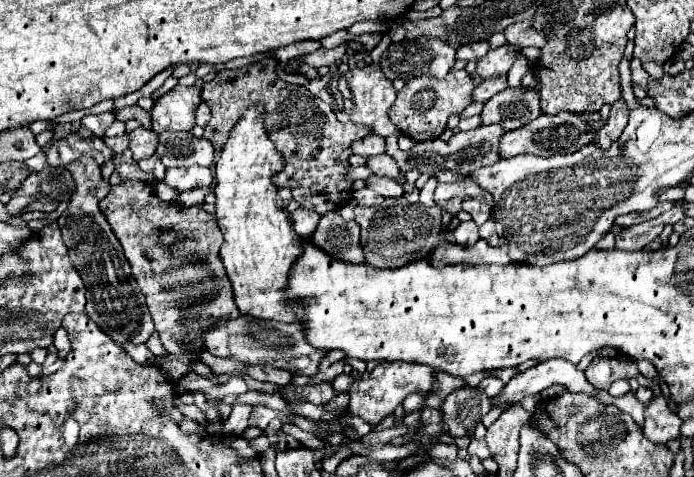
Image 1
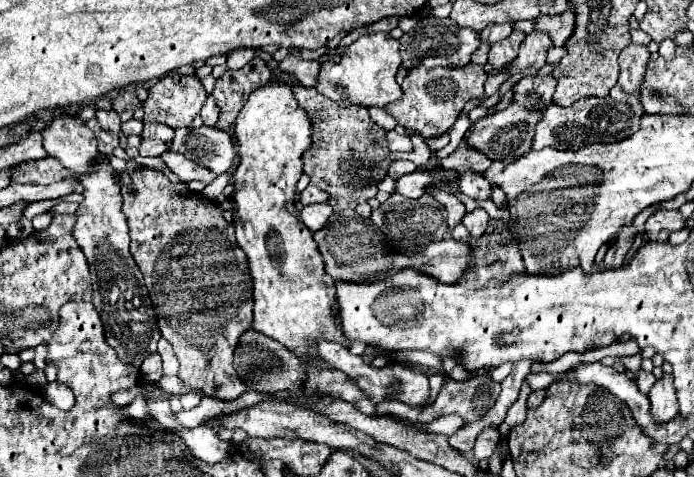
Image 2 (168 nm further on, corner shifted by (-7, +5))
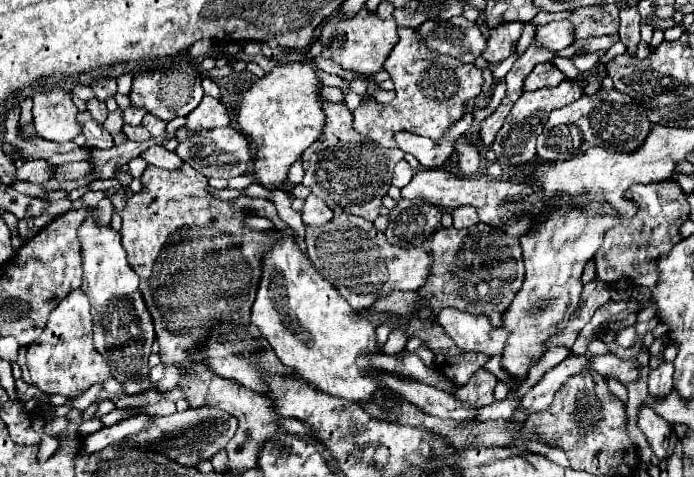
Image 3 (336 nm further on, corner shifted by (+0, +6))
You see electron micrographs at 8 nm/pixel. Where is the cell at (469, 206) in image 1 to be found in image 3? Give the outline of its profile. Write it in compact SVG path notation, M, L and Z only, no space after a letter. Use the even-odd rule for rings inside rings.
M462 136L456 142L456 152L458 152L458 170L464 176L472 176L478 170L480 164L480 154L476 150L476 146L468 144L468 140L464 140Z

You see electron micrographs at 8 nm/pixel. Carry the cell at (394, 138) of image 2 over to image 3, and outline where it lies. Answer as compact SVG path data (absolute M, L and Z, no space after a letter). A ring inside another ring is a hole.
M464 114L458 122L454 122L446 130L446 134L440 140L422 138L422 136L416 136L410 132L398 132L398 134L394 134L394 140L400 150L416 156L420 160L422 168L434 168L434 166L440 166L454 152L454 144L458 140L458 136L468 132L472 122L474 122L472 114Z

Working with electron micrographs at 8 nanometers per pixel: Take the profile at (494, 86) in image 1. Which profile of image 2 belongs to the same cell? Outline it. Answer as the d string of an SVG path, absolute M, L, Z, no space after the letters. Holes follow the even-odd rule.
M533 31L531 35L527 35L527 39L521 43L519 47L519 55L517 59L505 67L511 75L523 71L525 67L543 67L545 59L547 59L547 51L553 47L553 41L547 33L541 31Z

